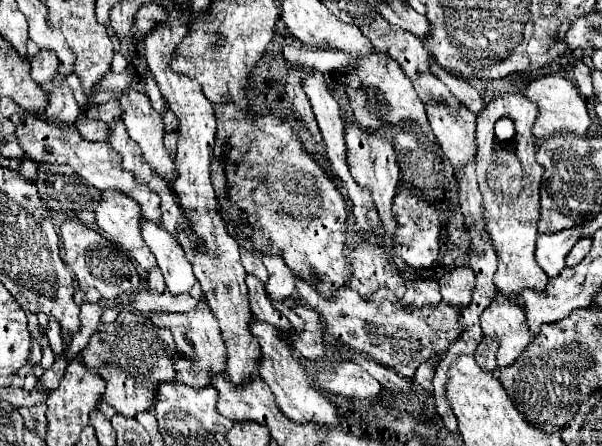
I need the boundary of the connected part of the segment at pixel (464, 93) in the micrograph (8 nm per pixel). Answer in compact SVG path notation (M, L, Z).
M429 57L429 67L431 67L431 73L433 73L435 77L439 77L439 79L449 87L449 91L451 91L461 103L467 105L469 111L481 113L481 107L485 107L485 105L483 105L483 99L479 97L477 89L473 89L473 87L471 87L467 81L463 81L461 77L457 77L457 75L445 71L443 67L439 67L433 57Z

